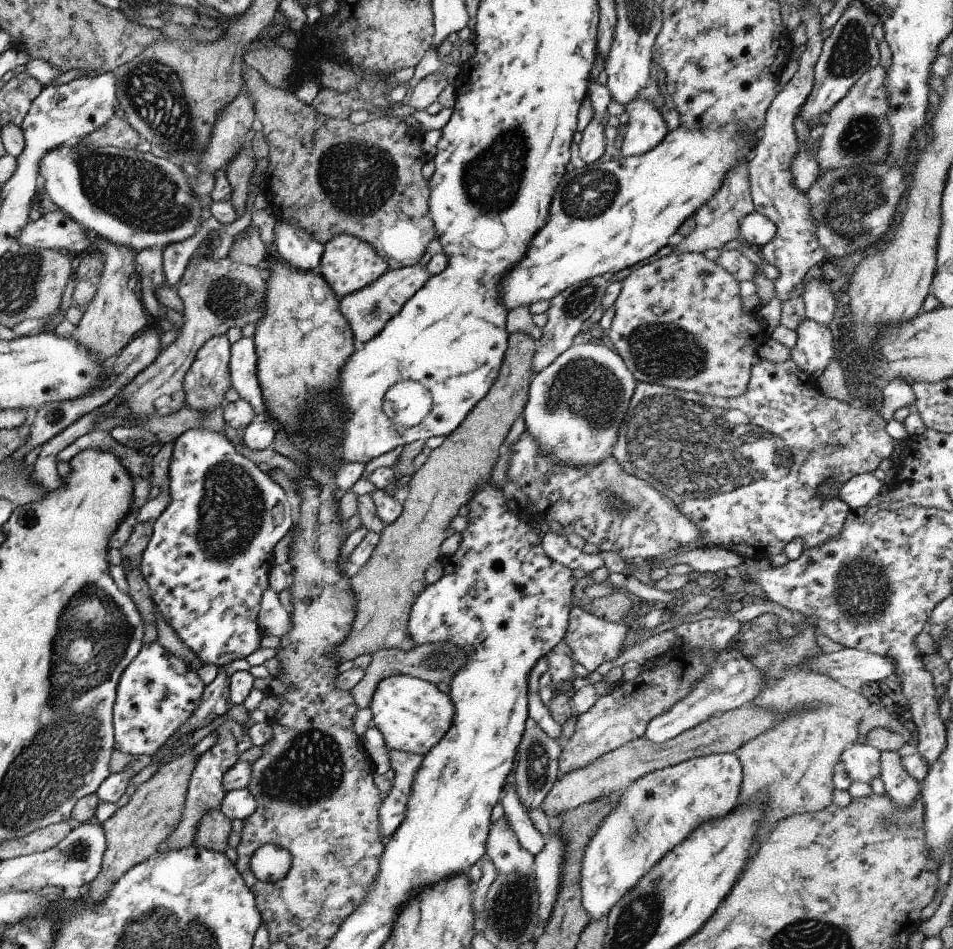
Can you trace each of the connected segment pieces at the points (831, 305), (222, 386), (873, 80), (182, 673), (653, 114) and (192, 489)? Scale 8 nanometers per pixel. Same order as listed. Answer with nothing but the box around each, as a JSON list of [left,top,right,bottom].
[[801,280,836,328],[182,334,230,413],[816,64,890,169],[112,640,204,758],[617,98,668,156],[139,428,293,667]]

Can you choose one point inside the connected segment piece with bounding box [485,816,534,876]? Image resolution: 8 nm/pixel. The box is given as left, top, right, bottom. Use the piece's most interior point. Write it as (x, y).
(501, 846)

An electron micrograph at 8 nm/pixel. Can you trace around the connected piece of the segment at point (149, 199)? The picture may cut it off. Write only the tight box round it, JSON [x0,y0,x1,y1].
[38,142,206,252]

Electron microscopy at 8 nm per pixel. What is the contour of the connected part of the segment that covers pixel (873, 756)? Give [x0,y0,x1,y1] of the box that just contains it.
[840,743,880,783]

